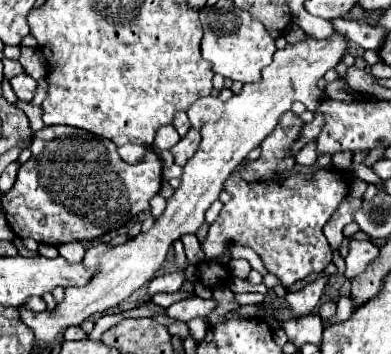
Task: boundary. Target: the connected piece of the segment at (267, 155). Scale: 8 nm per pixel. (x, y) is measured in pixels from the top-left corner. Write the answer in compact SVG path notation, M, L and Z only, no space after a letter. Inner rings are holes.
M286 111L276 129L272 131L272 135L268 135L262 141L262 155L256 161L248 161L244 163L240 169L236 169L228 181L224 183L224 191L230 193L232 201L224 203L218 219L210 225L208 237L202 241L202 251L206 255L206 261L214 261L218 259L224 251L226 245L230 243L238 243L238 245L246 245L250 249L254 249L266 269L270 273L274 273L282 285L288 289L294 281L300 281L304 277L308 277L310 273L322 271L330 261L332 261L332 249L322 233L322 227L326 223L326 219L330 219L334 215L334 211L340 207L342 199L348 197L350 193L350 179L346 171L338 171L332 165L330 167L318 167L312 169L310 173L296 173L294 167L298 165L294 155L292 155L292 145L300 139L302 135L302 119L298 115L294 115L292 111Z

